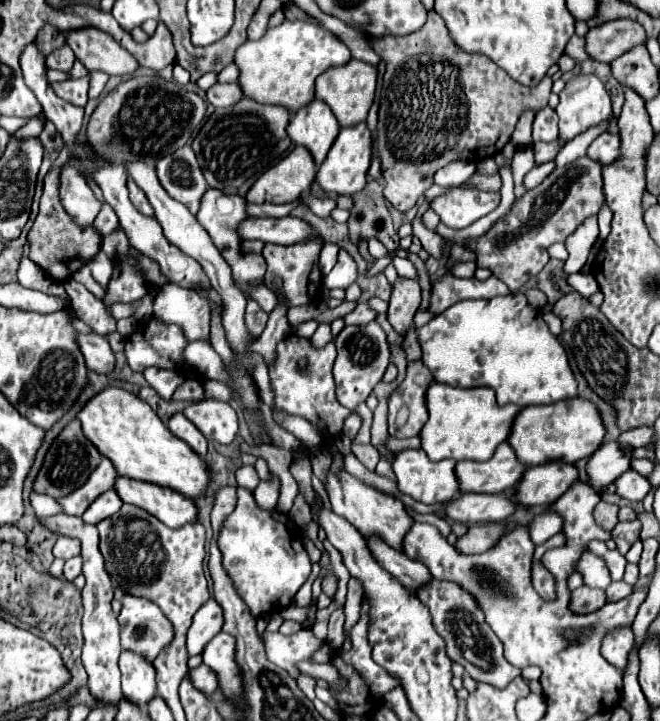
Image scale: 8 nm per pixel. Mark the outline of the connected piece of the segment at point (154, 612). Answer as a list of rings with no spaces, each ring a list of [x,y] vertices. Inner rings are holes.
[[[123,597],[123,609],[119,615],[121,623],[121,649],[145,653],[149,663],[163,651],[163,647],[173,641],[171,621],[163,615],[163,611],[139,597]]]

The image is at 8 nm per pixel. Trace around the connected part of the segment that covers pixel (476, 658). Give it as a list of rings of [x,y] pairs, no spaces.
[[[433,579],[433,581],[429,581],[429,585],[425,585],[425,589],[417,589],[415,597],[423,605],[429,607],[433,627],[443,637],[449,657],[455,663],[463,665],[465,671],[475,681],[483,681],[483,683],[489,683],[495,687],[505,687],[509,681],[513,681],[513,677],[521,675],[521,669],[513,667],[503,657],[501,641],[497,639],[493,629],[487,625],[485,615],[481,613],[477,601],[473,601],[473,597],[469,597],[469,593],[465,593],[465,589],[461,589],[461,585],[457,585],[455,581]]]

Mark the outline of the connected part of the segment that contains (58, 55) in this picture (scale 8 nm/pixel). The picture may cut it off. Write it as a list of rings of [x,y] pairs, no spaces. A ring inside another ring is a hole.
[[[67,45],[47,55],[47,67],[57,69],[57,71],[69,71],[73,67],[73,61],[75,61],[75,55]]]

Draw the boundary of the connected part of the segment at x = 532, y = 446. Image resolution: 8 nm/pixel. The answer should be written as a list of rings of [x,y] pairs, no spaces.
[[[573,397],[565,401],[557,401],[551,405],[533,405],[521,409],[517,415],[509,445],[515,449],[519,461],[527,467],[549,463],[549,461],[567,461],[575,463],[583,457],[591,457],[599,449],[605,437],[605,425],[599,409],[585,397]]]

